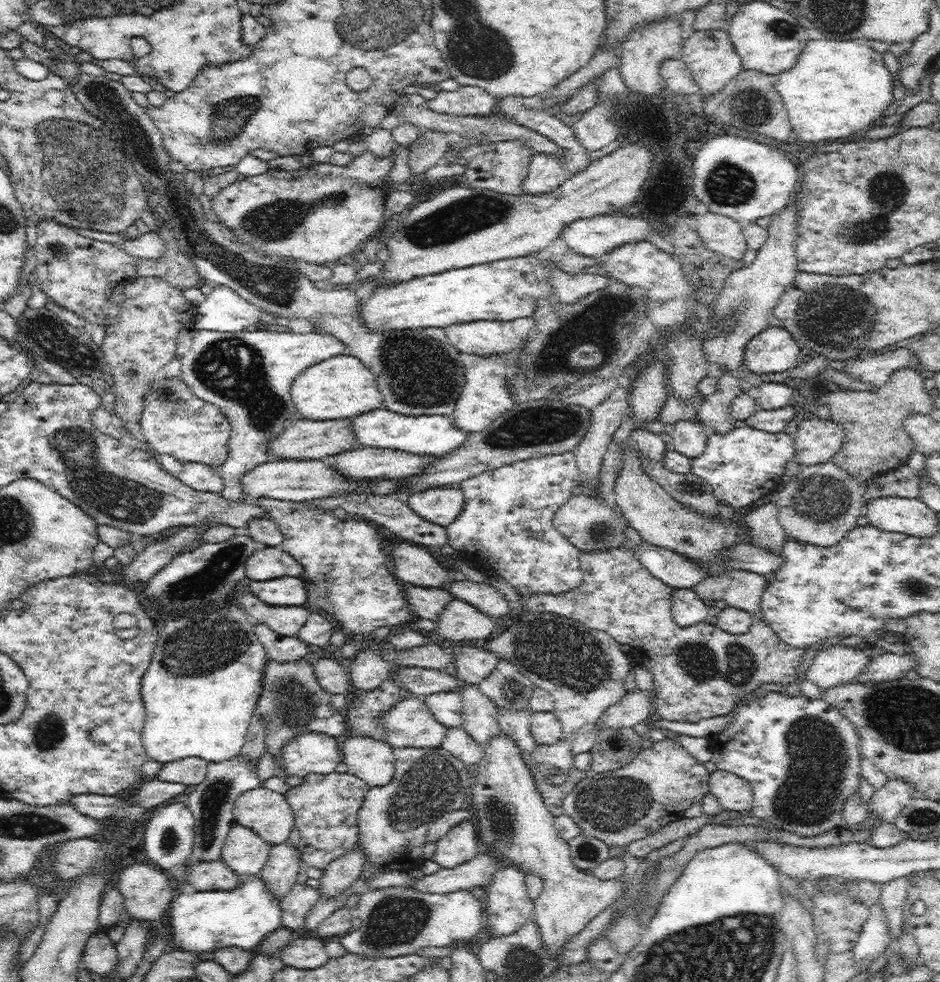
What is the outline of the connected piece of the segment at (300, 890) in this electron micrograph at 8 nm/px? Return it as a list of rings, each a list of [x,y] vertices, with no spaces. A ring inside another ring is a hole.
[[[301,879],[285,897],[280,899],[280,918],[284,927],[290,930],[303,928],[306,915],[321,899],[320,891],[306,885]]]

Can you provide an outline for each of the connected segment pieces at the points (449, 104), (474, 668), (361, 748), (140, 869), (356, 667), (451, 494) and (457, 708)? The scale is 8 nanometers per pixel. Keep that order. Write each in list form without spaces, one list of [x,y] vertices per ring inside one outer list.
[[[462,85],[457,91],[438,90],[437,96],[427,101],[427,106],[437,113],[486,117],[493,114],[498,103],[486,89]]]
[[[464,645],[454,658],[452,671],[460,683],[477,685],[496,668],[498,659],[496,653],[484,647]]]
[[[349,736],[341,746],[343,762],[348,767],[348,774],[364,780],[371,787],[383,787],[390,784],[395,774],[396,760],[393,747],[386,742],[366,738],[364,736]]]
[[[132,864],[120,872],[120,878],[116,882],[118,890],[123,894],[125,908],[132,918],[138,920],[154,921],[164,916],[166,908],[170,907],[174,894],[174,885],[168,871],[148,864]]]
[[[380,647],[358,651],[351,660],[351,690],[374,690],[389,676],[392,664],[381,655]]]
[[[432,487],[405,496],[405,499],[418,516],[444,527],[452,524],[465,506],[461,488]]]
[[[460,690],[438,692],[428,695],[426,707],[444,727],[462,727],[463,701]]]

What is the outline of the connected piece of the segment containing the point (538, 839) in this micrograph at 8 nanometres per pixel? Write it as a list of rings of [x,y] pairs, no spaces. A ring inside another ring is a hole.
[[[498,734],[488,742],[470,790],[478,812],[474,820],[482,847],[492,850],[500,859],[510,860],[525,873],[535,874],[543,880],[532,918],[538,923],[544,949],[552,957],[557,959],[562,951],[569,953],[565,946],[568,939],[628,891],[624,881],[620,877],[600,880],[589,872],[581,871],[572,862],[568,842],[556,833],[555,816],[548,811],[538,793],[533,768],[527,766],[522,751],[506,734]]]

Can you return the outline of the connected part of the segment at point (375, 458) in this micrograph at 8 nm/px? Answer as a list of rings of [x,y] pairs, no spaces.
[[[372,446],[352,448],[328,459],[328,463],[342,476],[351,480],[401,480],[424,472],[440,456],[418,456],[405,450],[376,448]]]

